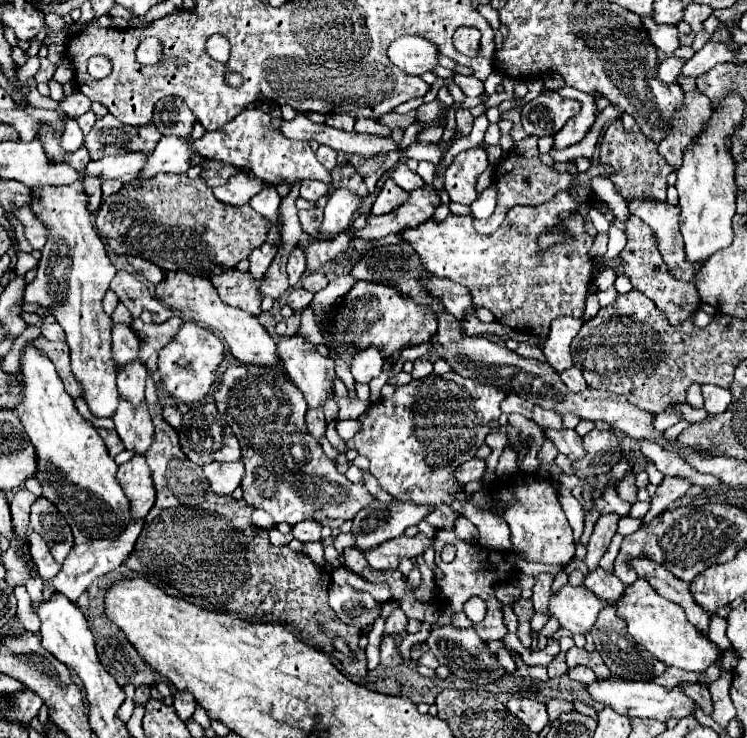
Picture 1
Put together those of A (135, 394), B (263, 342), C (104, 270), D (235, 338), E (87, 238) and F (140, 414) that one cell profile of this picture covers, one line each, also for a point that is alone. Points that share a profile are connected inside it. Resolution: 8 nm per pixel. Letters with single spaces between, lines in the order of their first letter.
A
B D
C E
F

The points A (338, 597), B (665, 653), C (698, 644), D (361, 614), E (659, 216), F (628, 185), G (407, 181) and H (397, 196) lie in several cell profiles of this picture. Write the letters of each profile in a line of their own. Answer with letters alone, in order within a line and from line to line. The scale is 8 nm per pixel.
A D
B C
E
F
G
H

